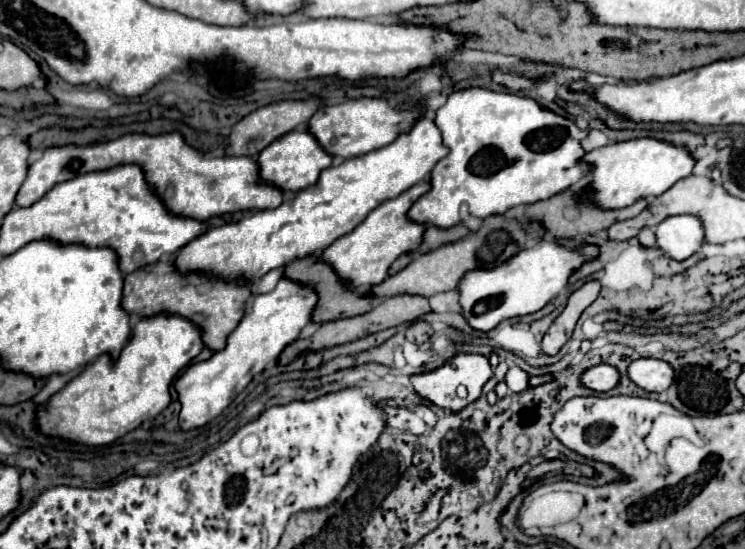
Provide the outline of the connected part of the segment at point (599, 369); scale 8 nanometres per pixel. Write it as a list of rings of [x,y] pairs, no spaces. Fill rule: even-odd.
[[[594,365],[594,367],[586,369],[580,375],[580,383],[586,389],[604,393],[604,391],[610,391],[612,387],[616,387],[616,383],[618,383],[618,371],[614,367],[610,367],[610,365]]]

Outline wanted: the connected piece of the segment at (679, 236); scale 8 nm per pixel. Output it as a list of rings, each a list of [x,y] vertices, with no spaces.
[[[672,215],[654,227],[656,247],[674,261],[686,261],[704,243],[704,225],[696,215]]]

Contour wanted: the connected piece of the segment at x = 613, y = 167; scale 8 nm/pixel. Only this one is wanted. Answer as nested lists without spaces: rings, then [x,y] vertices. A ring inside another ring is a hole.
[[[640,137],[640,139],[630,139],[630,141],[620,141],[620,143],[610,143],[606,147],[590,151],[584,159],[592,163],[592,187],[596,187],[596,199],[600,199],[600,207],[628,207],[638,199],[646,197],[658,197],[664,191],[668,191],[674,183],[680,179],[692,175],[692,169],[696,165],[696,159],[684,145],[672,145],[668,141],[652,139],[652,137]]]

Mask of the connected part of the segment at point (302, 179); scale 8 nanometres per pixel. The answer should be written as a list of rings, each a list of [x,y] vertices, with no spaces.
[[[296,129],[270,143],[260,153],[258,163],[260,171],[264,171],[264,179],[272,179],[272,183],[276,183],[276,187],[284,187],[284,191],[300,191],[316,183],[320,173],[332,165],[332,155],[324,151],[324,147],[308,129]]]

